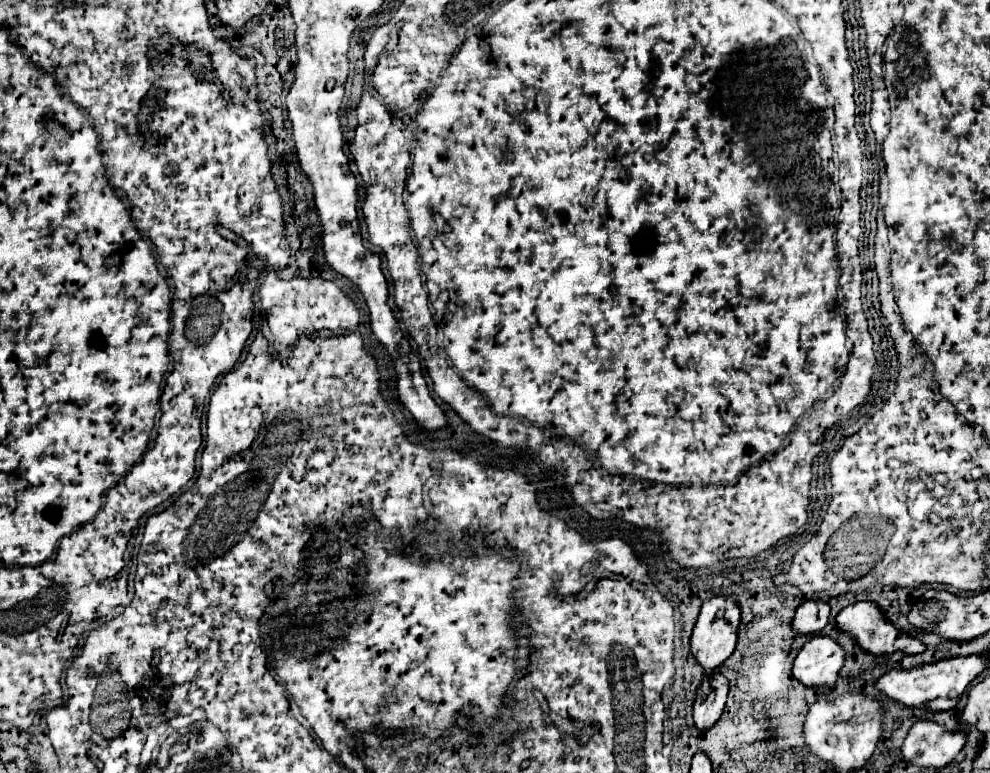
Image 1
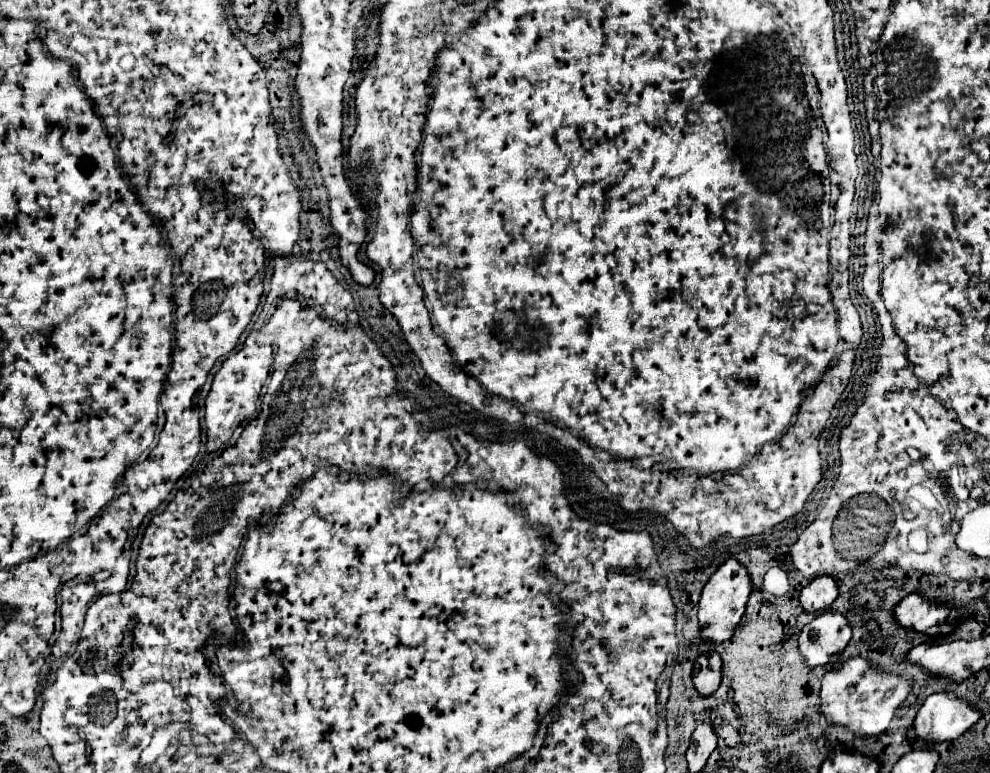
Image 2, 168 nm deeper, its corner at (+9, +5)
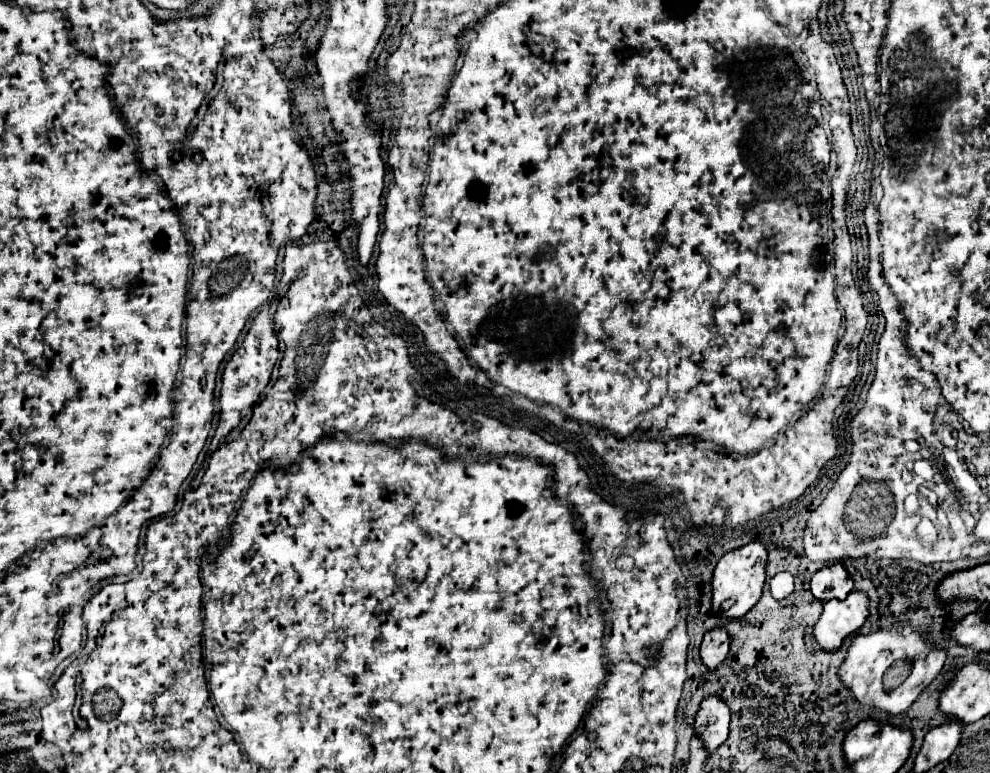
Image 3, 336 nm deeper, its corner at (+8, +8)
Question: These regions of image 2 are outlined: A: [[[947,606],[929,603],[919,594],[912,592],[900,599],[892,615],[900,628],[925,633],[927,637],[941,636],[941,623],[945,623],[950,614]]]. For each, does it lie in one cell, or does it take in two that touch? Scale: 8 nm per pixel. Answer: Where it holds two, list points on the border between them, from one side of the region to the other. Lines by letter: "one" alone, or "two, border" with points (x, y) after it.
A: one

